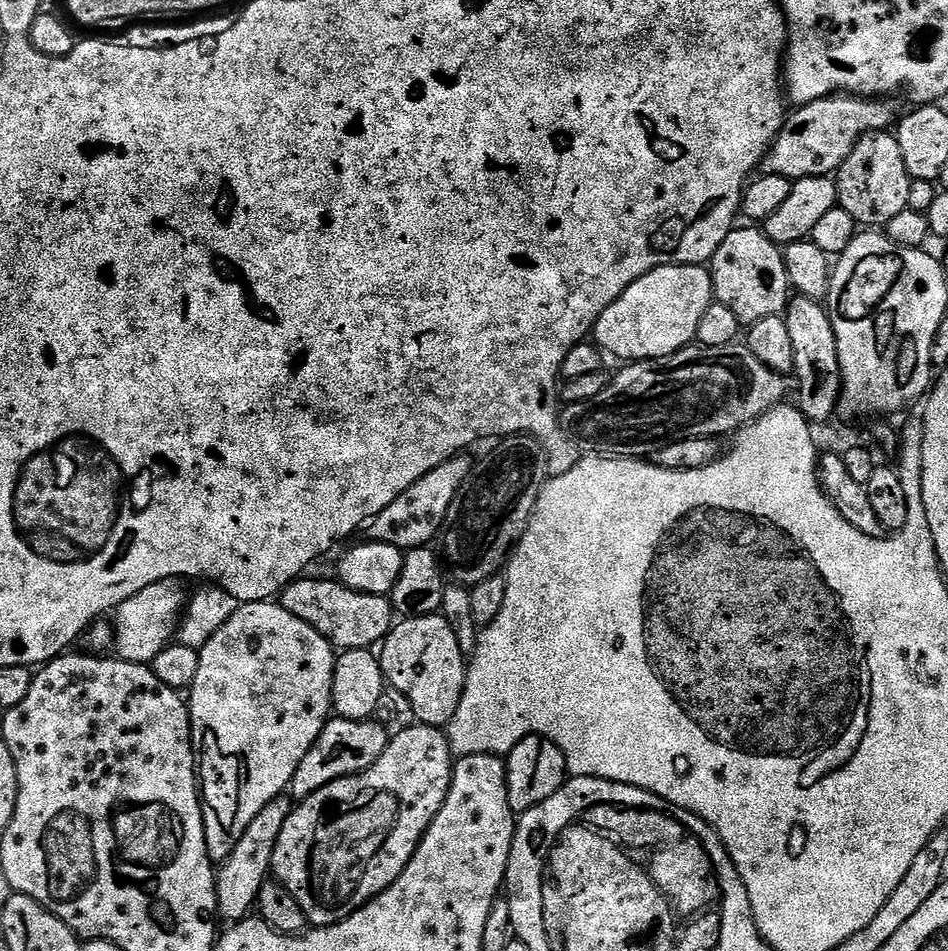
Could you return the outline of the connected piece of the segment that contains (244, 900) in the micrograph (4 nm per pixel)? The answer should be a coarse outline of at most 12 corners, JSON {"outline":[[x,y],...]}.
{"outline":[[281,794],[219,865],[216,907],[228,922],[255,909],[293,801]]}

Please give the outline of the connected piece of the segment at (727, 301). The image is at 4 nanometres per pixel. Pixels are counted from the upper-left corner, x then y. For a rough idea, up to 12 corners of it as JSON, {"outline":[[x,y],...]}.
{"outline":[[733,227],[712,255],[712,295],[741,326],[785,315],[781,245]]}

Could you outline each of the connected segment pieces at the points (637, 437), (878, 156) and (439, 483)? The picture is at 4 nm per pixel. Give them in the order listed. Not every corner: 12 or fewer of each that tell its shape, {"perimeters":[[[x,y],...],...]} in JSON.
{"perimeters":[[[740,342],[637,360],[565,407],[585,453],[652,458],[785,399]],[[891,131],[868,132],[834,174],[839,207],[887,226],[913,179]],[[473,461],[427,472],[370,521],[371,539],[431,545]]]}

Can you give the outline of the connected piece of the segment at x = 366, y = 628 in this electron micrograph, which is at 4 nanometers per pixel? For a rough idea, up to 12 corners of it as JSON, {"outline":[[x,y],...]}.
{"outline":[[293,580],[282,603],[337,649],[379,645],[389,597]]}

